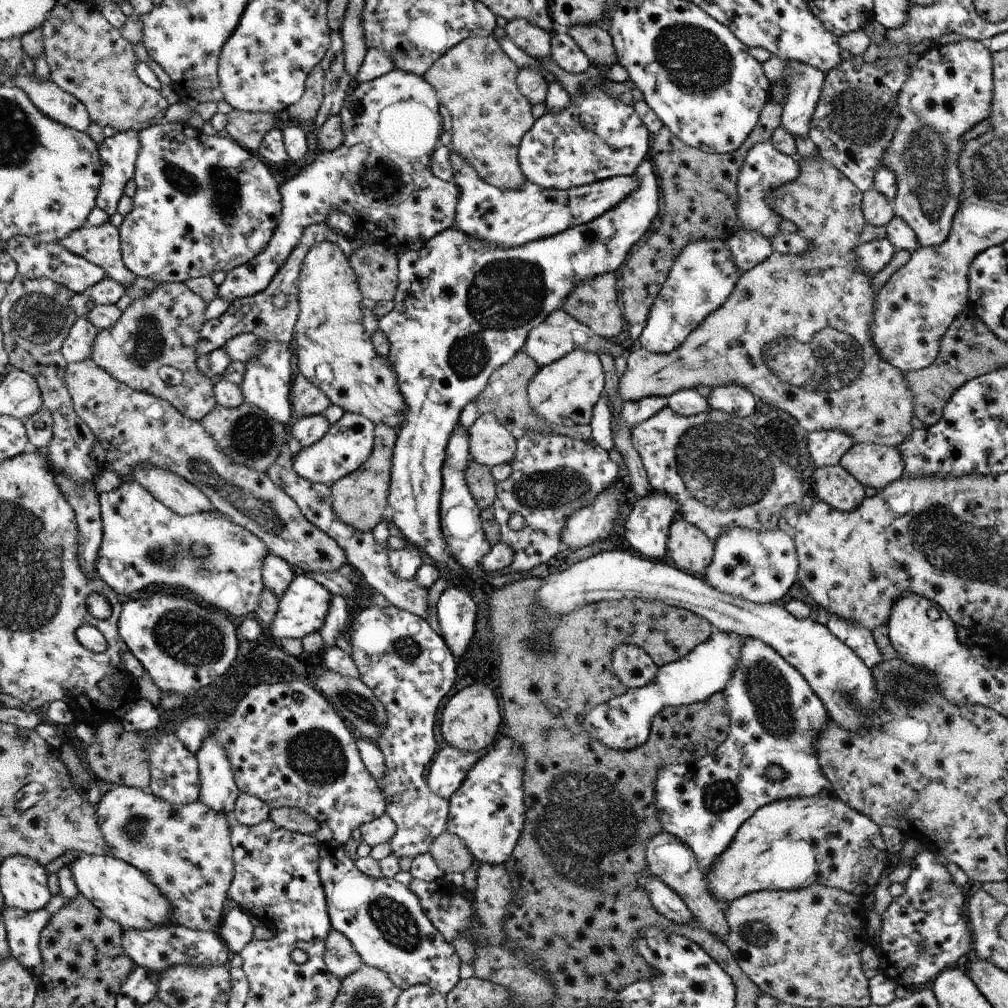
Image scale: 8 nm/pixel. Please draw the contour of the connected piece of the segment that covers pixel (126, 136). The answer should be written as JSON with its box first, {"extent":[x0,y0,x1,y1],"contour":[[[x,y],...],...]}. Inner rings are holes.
{"extent":[97,131,141,216],"contour":[[[139,131],[117,132],[100,144],[103,164],[103,184],[99,189],[97,206],[109,216],[116,214],[124,186],[133,179],[141,147]]]}

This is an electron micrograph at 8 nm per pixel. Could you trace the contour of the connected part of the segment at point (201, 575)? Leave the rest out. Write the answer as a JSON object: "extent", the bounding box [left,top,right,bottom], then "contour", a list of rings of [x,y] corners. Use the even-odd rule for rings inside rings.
{"extent":[95,479,269,618],"contour":[[[122,479],[120,486],[101,494],[104,538],[96,557],[95,570],[112,590],[124,596],[143,592],[150,586],[182,588],[194,592],[204,606],[220,609],[236,618],[252,615],[261,605],[265,591],[263,569],[269,552],[267,544],[252,531],[234,523],[218,510],[195,515],[179,515],[156,499],[141,483]]]}

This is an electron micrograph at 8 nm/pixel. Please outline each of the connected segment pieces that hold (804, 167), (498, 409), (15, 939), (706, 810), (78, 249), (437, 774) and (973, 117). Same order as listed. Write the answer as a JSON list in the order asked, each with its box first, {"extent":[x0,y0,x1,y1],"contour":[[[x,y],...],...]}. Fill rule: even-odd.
[{"extent":[619,156,914,447],"contour":[[[819,156],[818,161],[797,159],[801,162],[800,176],[792,182],[782,185],[779,189],[772,191],[767,198],[769,205],[785,220],[794,222],[798,232],[811,244],[811,250],[805,255],[785,255],[778,251],[765,258],[754,268],[741,274],[734,290],[729,294],[726,302],[718,310],[711,312],[688,336],[687,339],[676,350],[669,353],[651,353],[644,348],[626,355],[627,365],[625,373],[619,379],[619,391],[624,401],[637,401],[644,397],[659,396],[671,397],[675,392],[684,389],[696,389],[698,386],[717,387],[720,385],[738,385],[748,389],[758,400],[766,405],[783,410],[793,416],[804,430],[809,433],[814,431],[839,430],[847,434],[856,443],[870,443],[897,447],[914,430],[910,425],[913,417],[913,394],[909,388],[909,382],[904,378],[903,372],[885,361],[873,345],[872,337],[869,336],[868,327],[873,319],[873,302],[875,292],[871,286],[872,274],[866,274],[858,256],[856,248],[862,243],[859,239],[867,222],[863,217],[861,200],[863,192],[850,182],[831,162]]]},{"extent":[475,350,592,440],"contour":[[[522,350],[516,353],[506,364],[496,369],[491,374],[491,378],[484,387],[483,392],[475,400],[479,414],[492,413],[505,426],[509,428],[518,426],[518,428],[522,428],[526,432],[528,430],[552,431],[553,433],[568,435],[571,439],[581,438],[583,440],[592,440],[592,426],[589,424],[570,428],[565,426],[551,427],[540,421],[532,412],[528,400],[527,388],[530,382],[534,380],[535,374],[540,370],[538,365],[526,351]]]},{"extent":[1,906,53,977],"contour":[[[4,906],[1,917],[7,932],[9,952],[35,977],[36,971],[43,970],[39,934],[53,914],[44,909],[26,912]]]},{"extent":[655,636,834,876],"contour":[[[747,636],[741,644],[737,669],[721,693],[730,719],[729,733],[724,742],[710,756],[704,756],[691,765],[664,765],[655,781],[655,805],[657,802],[664,832],[682,839],[693,850],[704,876],[712,863],[728,848],[740,825],[760,807],[784,799],[834,795],[833,786],[820,768],[815,749],[819,734],[827,727],[829,714],[796,668],[768,643]],[[772,765],[782,770],[783,778],[780,781],[767,776],[767,770]]]},{"extent":[58,222,138,289],"contour":[[[110,222],[91,227],[86,224],[58,242],[72,254],[95,263],[104,270],[106,277],[123,284],[125,289],[134,285],[138,278],[124,264],[120,230]]]},{"extent":[428,745,486,800],"contour":[[[446,745],[428,770],[428,786],[434,794],[449,800],[461,788],[471,766],[486,752],[464,752]]]},{"extent":[881,39,993,246],"contour":[[[972,39],[933,45],[926,49],[912,66],[909,77],[897,94],[899,123],[881,158],[881,167],[890,169],[896,177],[898,192],[892,201],[893,213],[906,221],[915,232],[920,246],[941,245],[950,232],[954,215],[959,209],[963,191],[963,176],[959,156],[964,148],[963,136],[991,115],[993,97],[992,53],[981,41]]]}]

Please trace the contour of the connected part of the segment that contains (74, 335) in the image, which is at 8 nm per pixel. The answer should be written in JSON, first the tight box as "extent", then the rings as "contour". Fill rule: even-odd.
{"extent":[61,316,99,364],"contour":[[[86,316],[76,319],[61,348],[68,364],[83,361],[91,356],[98,333],[99,330]]]}

